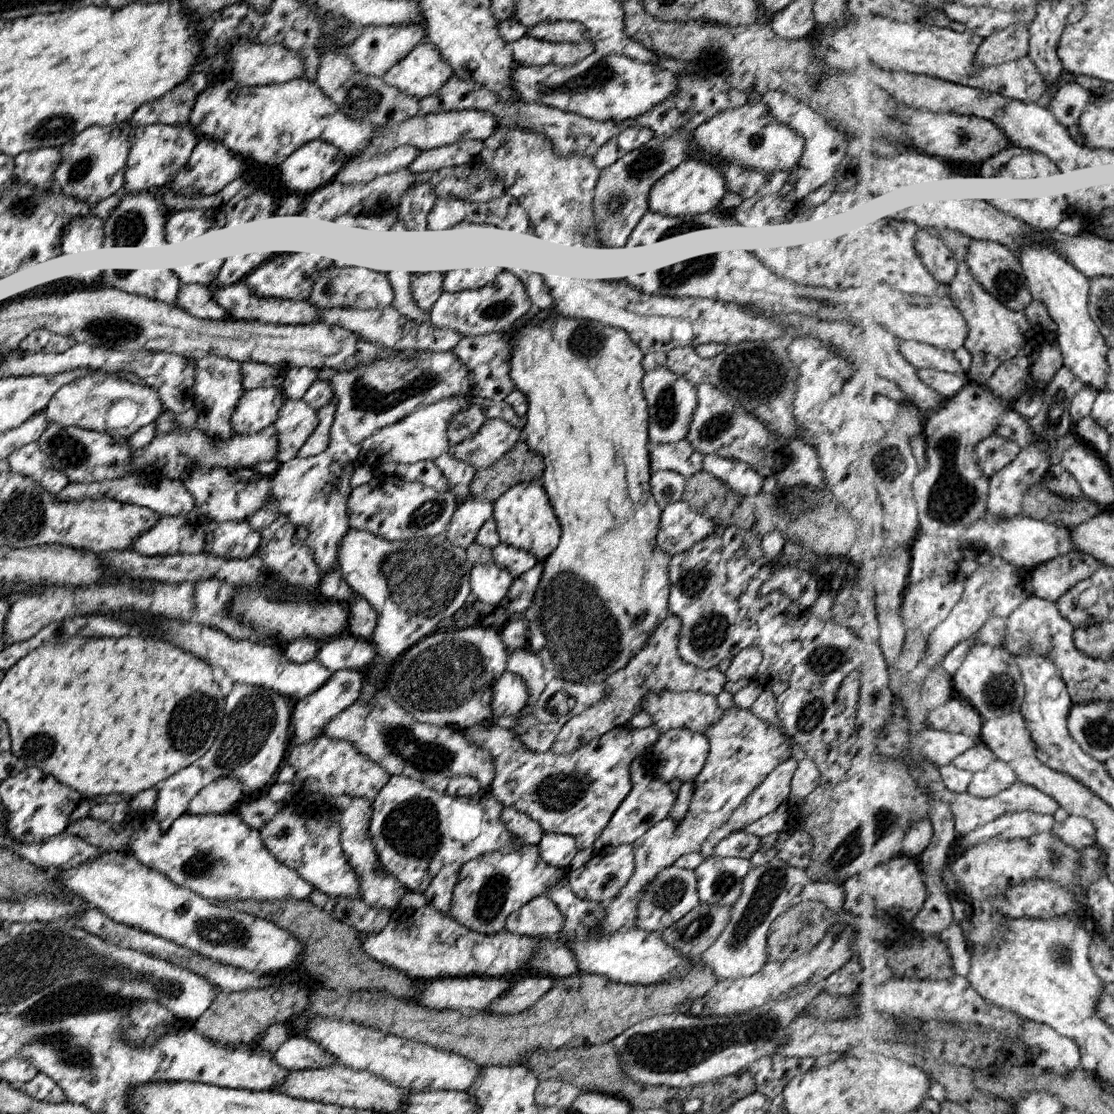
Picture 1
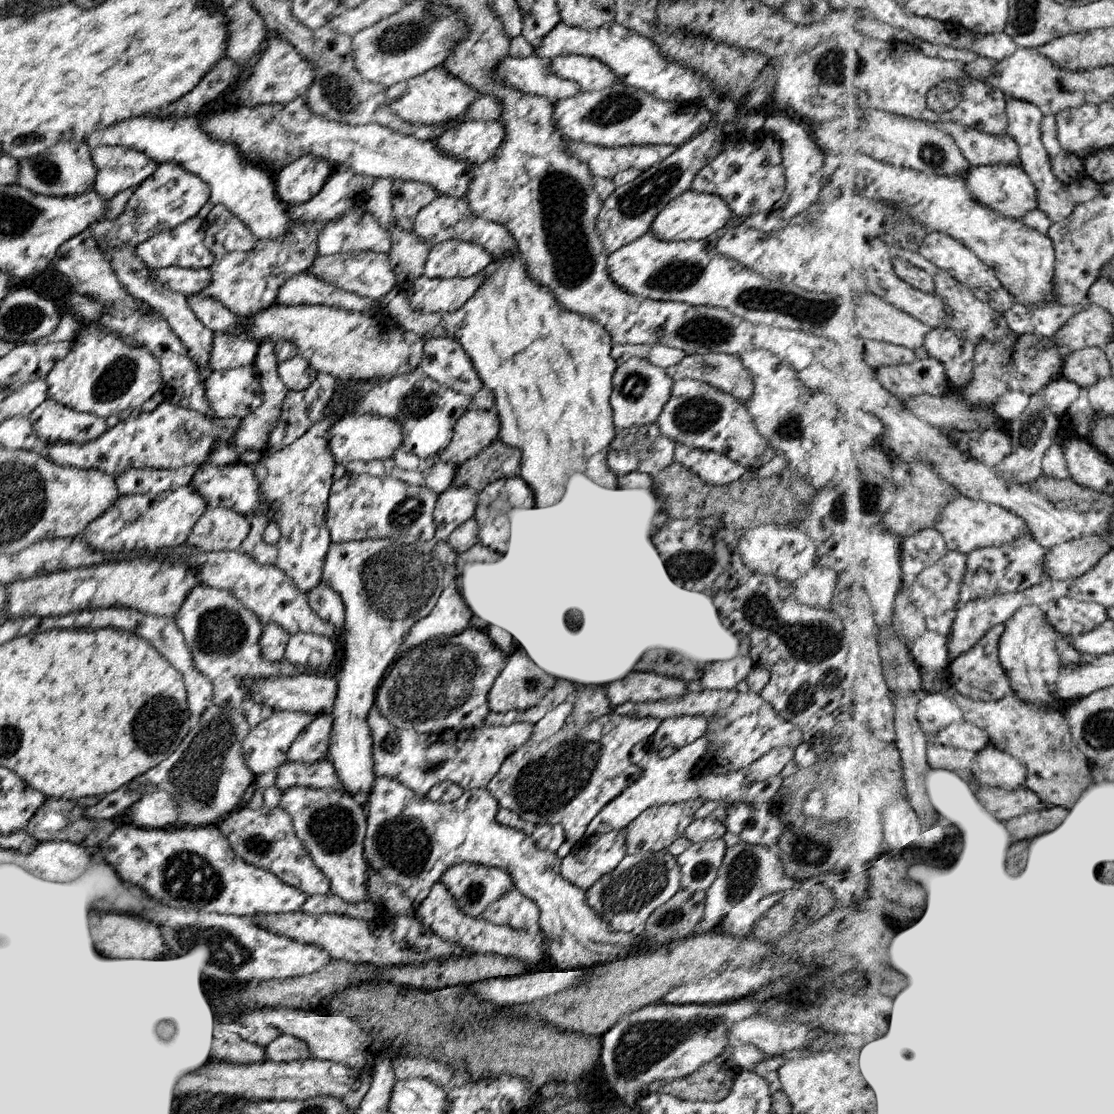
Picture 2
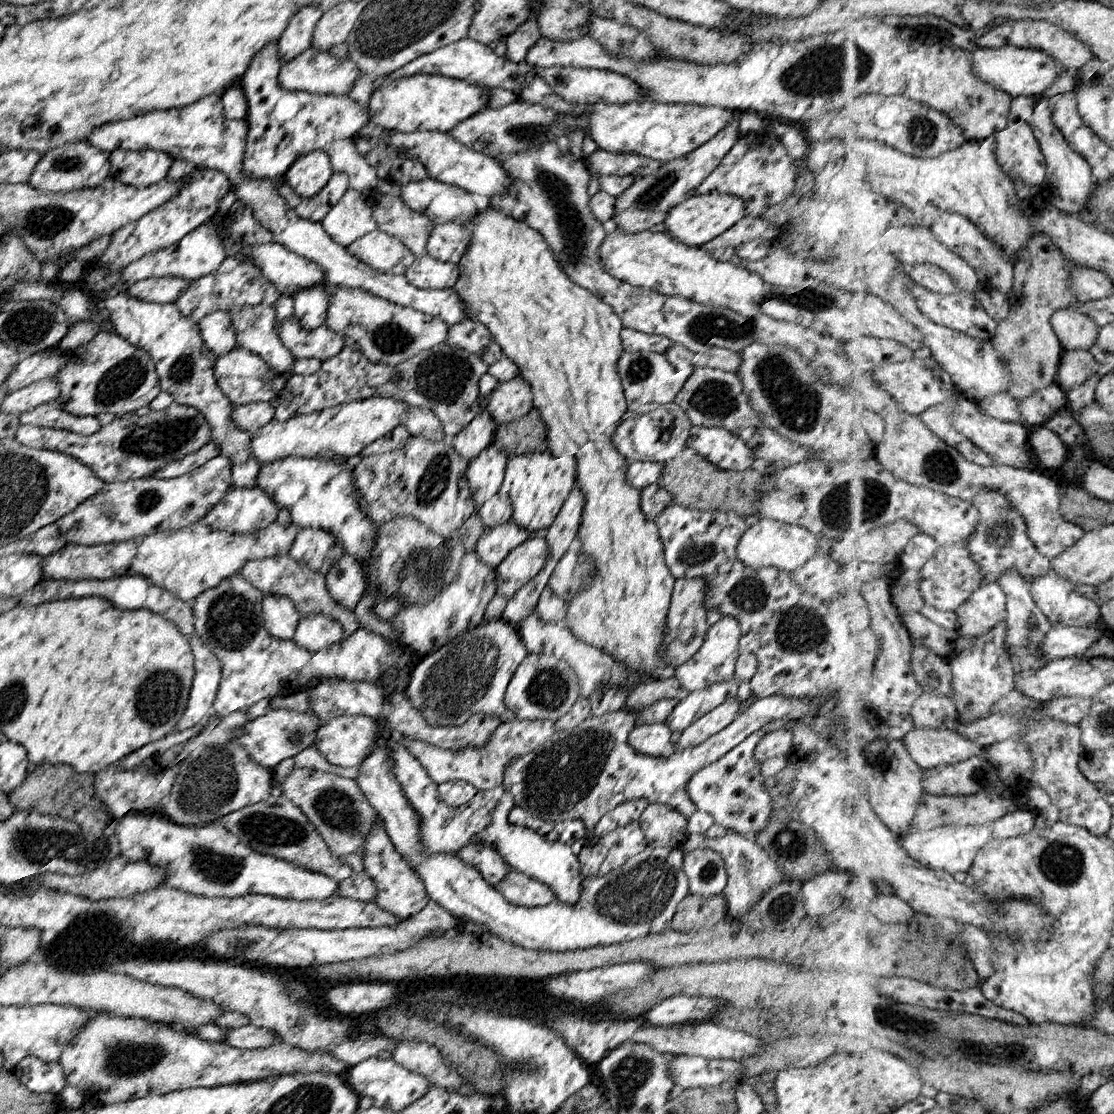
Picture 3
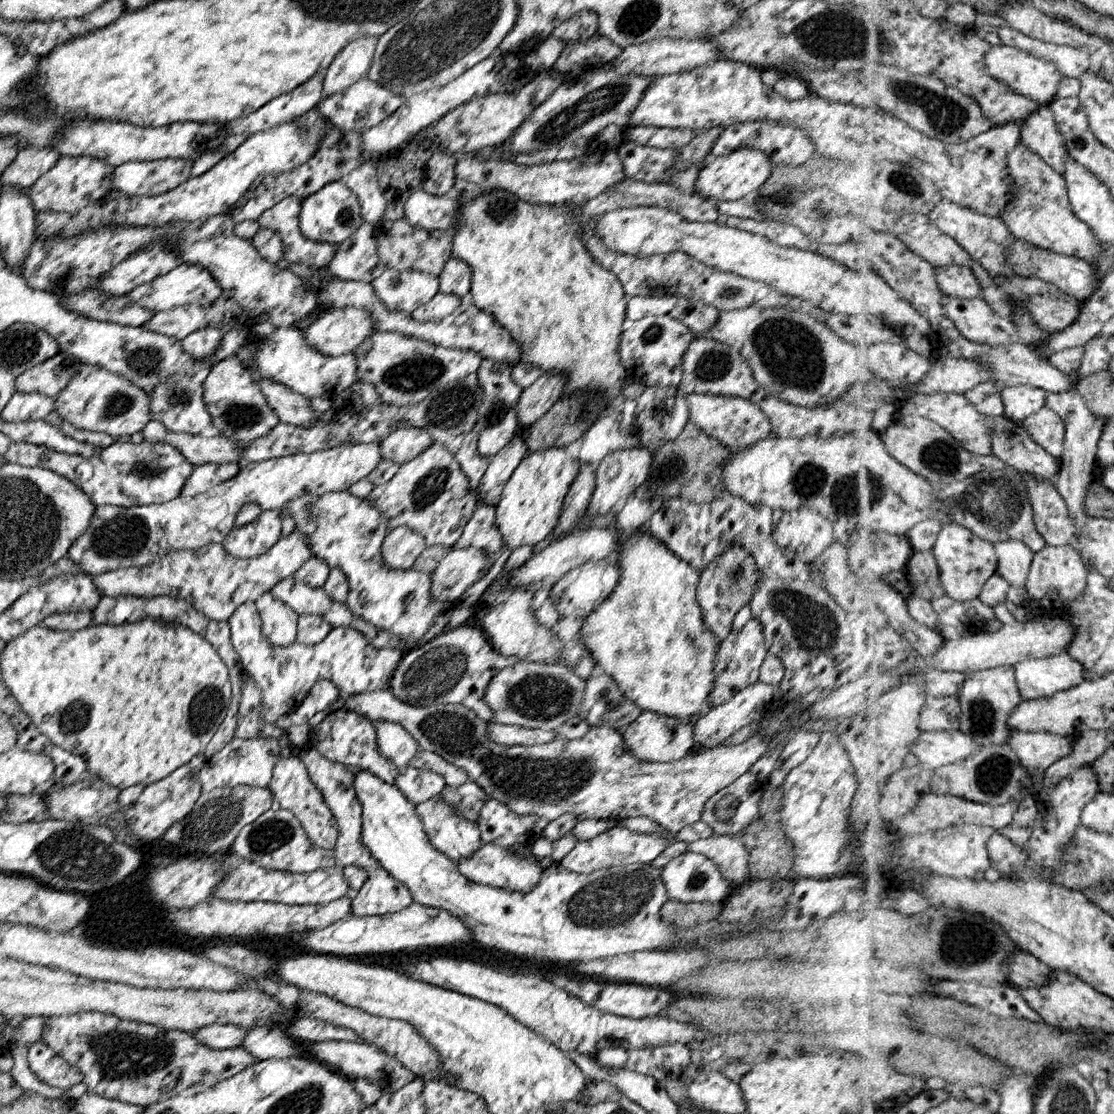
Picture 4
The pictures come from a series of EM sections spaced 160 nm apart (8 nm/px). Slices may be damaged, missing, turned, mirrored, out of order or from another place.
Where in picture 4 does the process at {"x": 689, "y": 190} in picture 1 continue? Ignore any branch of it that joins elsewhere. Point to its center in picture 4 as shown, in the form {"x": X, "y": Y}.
{"x": 729, "y": 178}

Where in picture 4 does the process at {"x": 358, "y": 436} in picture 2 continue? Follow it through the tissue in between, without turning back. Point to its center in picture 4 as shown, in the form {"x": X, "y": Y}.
{"x": 122, "y": 538}

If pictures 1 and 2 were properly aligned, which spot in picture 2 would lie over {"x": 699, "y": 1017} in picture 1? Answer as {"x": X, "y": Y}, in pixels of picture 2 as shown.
{"x": 696, "y": 998}

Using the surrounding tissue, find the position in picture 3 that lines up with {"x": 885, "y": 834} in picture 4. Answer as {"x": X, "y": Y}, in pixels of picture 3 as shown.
{"x": 871, "y": 831}

